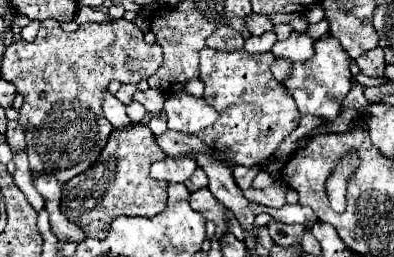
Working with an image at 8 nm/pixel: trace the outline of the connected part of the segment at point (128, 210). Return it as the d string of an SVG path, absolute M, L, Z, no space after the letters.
M137 122L131 128L113 128L99 160L87 172L71 178L63 186L61 212L67 220L79 224L87 238L103 240L117 216L155 216L163 212L167 202L167 182L149 178L149 168L167 154L157 146L155 134L147 124Z

